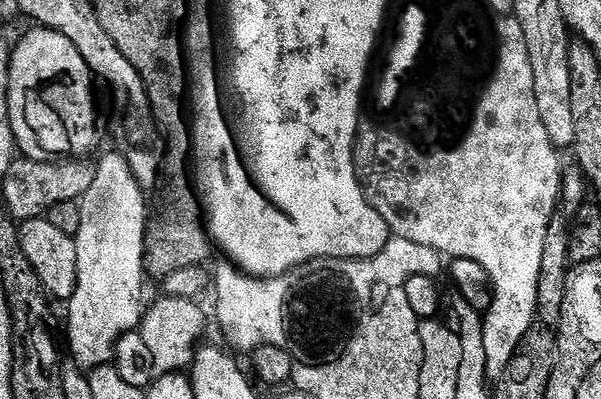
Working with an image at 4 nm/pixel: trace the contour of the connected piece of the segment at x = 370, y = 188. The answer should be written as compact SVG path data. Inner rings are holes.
M501 23L501 71L497 71L497 79L493 79L493 87L489 87L489 95L485 95L485 103L481 103L481 115L477 115L477 127L473 127L473 135L469 135L469 143L465 143L465 151L457 151L457 155L437 155L437 159L421 159L409 143L401 143L397 135L389 135L389 131L377 131L377 127L357 123L357 139L353 147L353 162L356 165L357 180L365 191L365 199L387 221L390 232L396 238L415 241L415 245L427 245L440 251L442 256L453 259L470 259L479 261L493 282L493 304L484 312L485 328L483 329L483 346L487 348L487 373L490 380L496 381L511 365L511 357L519 349L529 326L533 324L533 314L537 312L537 290L539 289L539 269L543 265L543 241L547 241L547 229L559 211L561 197L561 177L563 166L558 148L554 147L551 137L547 137L547 129L543 129L543 121L539 117L539 104L535 102L535 77L531 73L531 57L527 53L527 41L523 37L523 29L516 23Z

